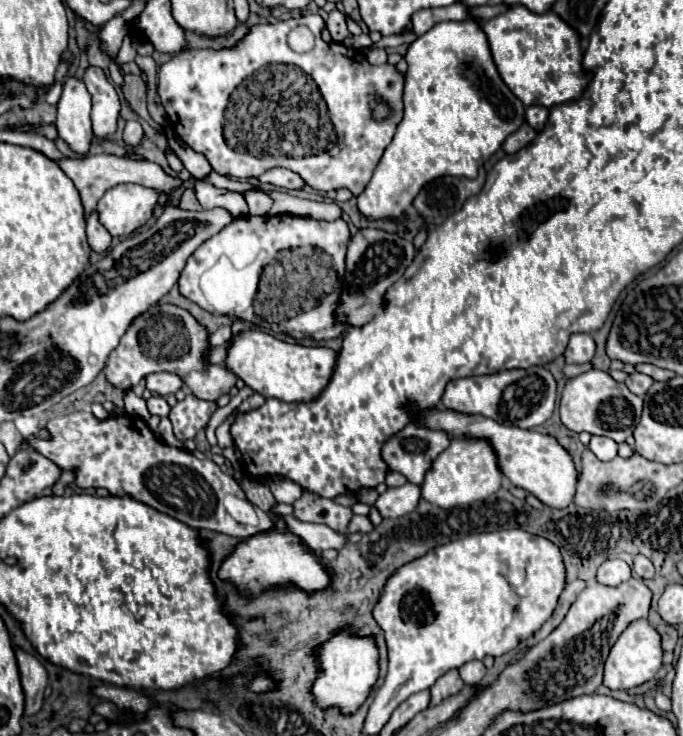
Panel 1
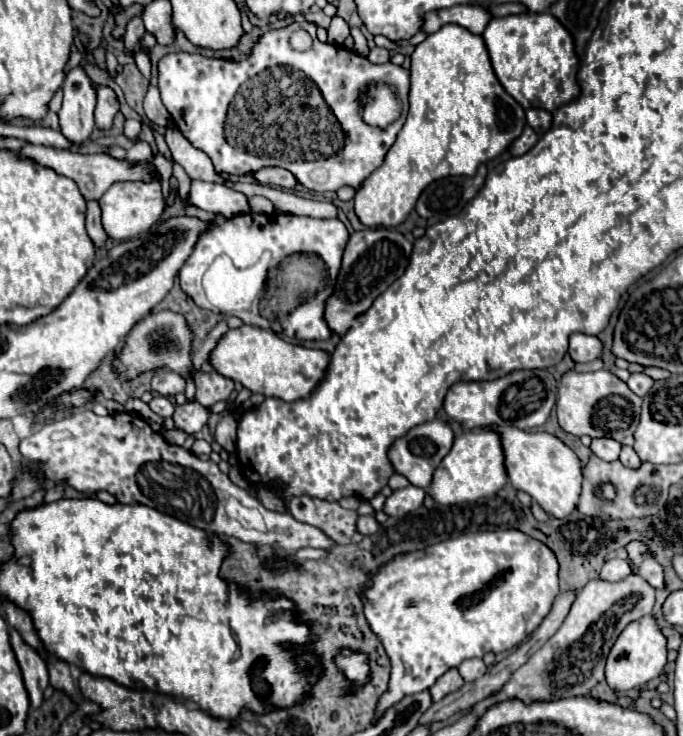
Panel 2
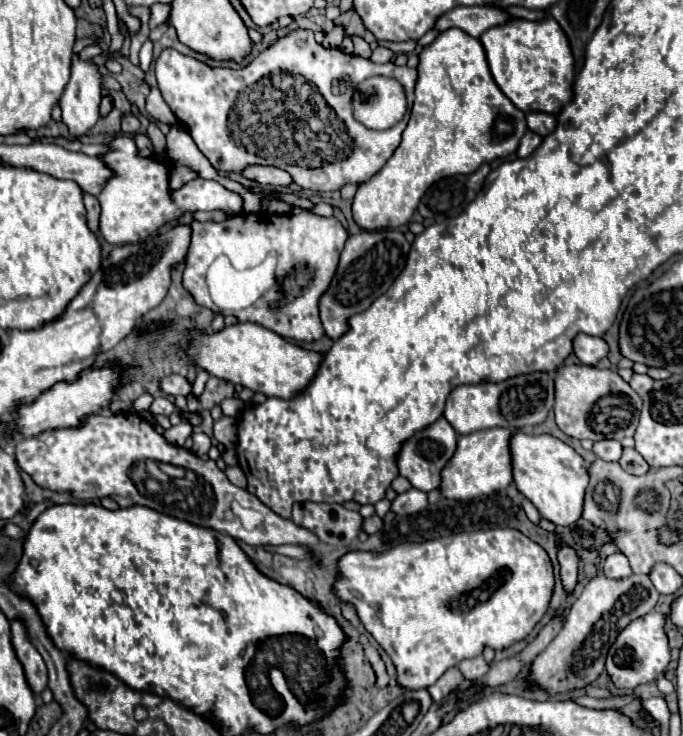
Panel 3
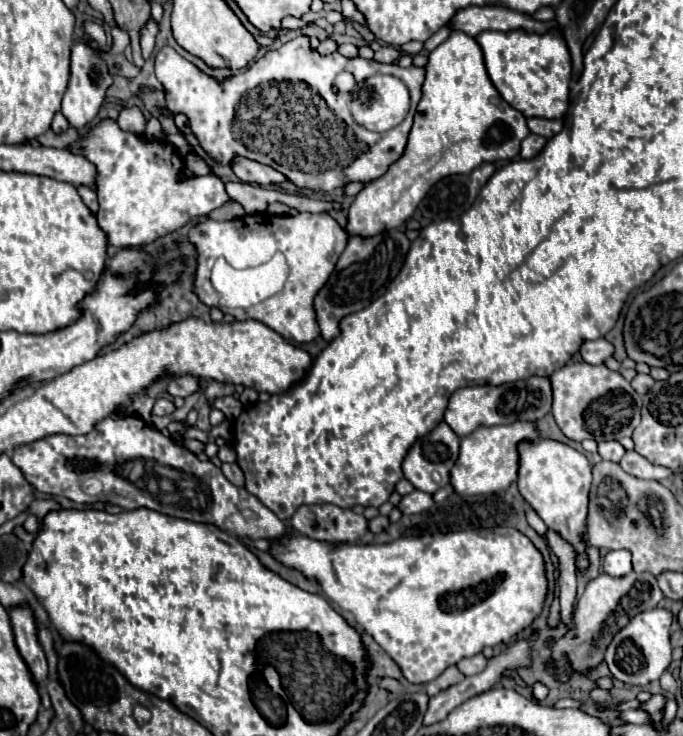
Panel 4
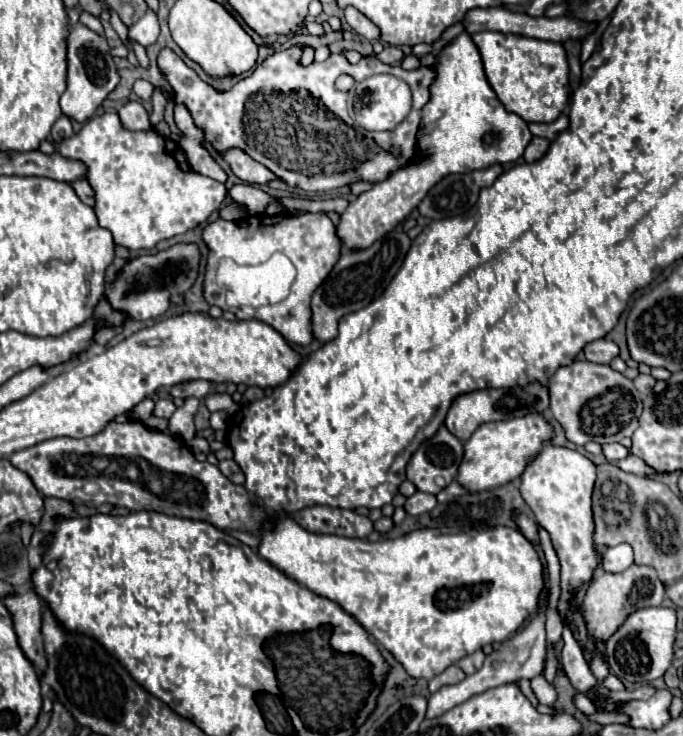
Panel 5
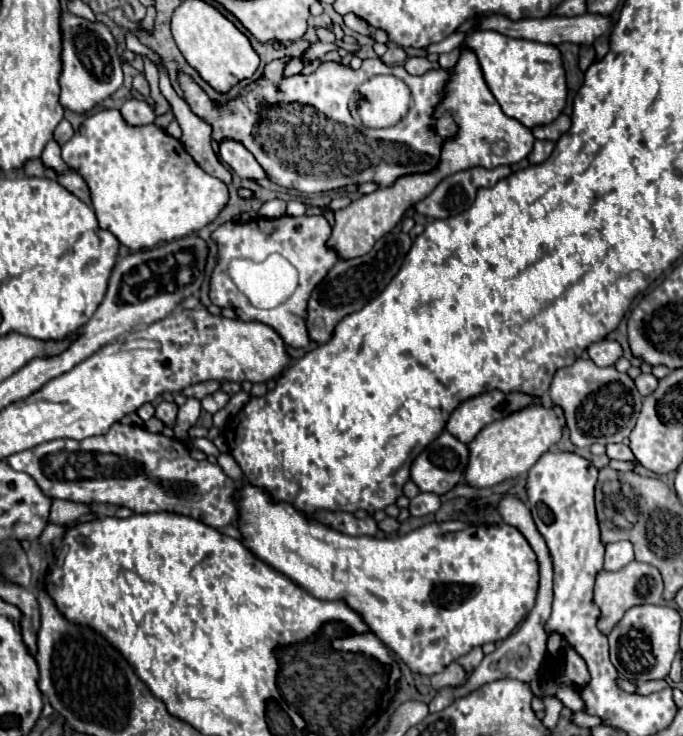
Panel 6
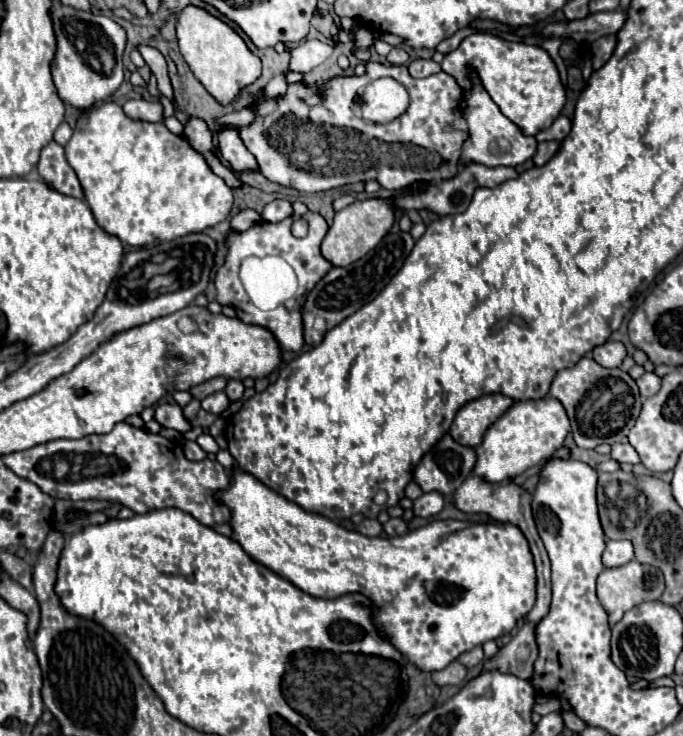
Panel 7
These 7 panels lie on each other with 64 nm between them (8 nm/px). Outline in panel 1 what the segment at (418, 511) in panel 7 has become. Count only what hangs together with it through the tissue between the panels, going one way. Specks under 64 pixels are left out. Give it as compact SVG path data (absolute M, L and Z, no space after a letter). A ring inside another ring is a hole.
M406 482L404 486L388 488L386 492L382 492L374 506L382 514L382 518L400 518L404 514L414 512L418 500L420 500L420 488L412 482Z

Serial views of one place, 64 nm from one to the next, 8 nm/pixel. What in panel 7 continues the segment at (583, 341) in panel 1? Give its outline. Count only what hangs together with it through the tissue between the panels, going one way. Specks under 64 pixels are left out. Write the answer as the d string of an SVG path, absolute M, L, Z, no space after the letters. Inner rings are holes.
M608 340L608 342L604 342L592 350L592 358L604 368L618 368L622 364L624 356L626 356L624 344L614 342L614 340Z

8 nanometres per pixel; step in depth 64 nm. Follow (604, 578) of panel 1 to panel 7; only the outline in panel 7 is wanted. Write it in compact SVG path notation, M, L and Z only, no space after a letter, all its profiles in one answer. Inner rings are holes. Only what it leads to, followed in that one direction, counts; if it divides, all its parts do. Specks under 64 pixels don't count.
M608 540L606 542L606 550L602 556L602 562L606 568L624 566L630 560L634 560L632 542L628 542L628 540Z

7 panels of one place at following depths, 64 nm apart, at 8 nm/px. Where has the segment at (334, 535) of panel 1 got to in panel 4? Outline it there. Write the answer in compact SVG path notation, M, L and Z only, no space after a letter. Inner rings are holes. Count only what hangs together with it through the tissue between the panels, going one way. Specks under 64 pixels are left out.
M138 416L104 418L98 422L98 428L88 434L52 434L36 442L16 446L12 462L36 490L52 496L66 496L78 504L112 502L114 492L114 504L120 508L150 508L166 516L214 524L238 538L282 542L288 532L288 524L274 516L274 512L256 496L246 492L246 488L230 484L218 466L210 460L198 460L186 446L166 438ZM92 480L98 480L100 484L98 494L88 494L88 482ZM240 508L254 510L258 520L244 520Z

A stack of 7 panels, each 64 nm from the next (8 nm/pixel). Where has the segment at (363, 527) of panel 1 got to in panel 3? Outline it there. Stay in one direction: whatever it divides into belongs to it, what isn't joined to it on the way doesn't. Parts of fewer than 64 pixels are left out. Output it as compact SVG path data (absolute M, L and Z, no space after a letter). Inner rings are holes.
M376 514L362 520L362 530L368 532L368 534L376 534L380 528L382 528L382 518L376 516Z

